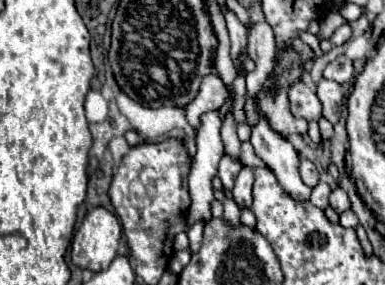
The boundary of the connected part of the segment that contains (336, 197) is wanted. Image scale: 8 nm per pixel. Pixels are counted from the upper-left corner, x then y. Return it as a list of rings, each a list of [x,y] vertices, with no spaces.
[[[335,188],[335,190],[331,190],[331,206],[341,214],[343,210],[347,210],[347,208],[351,208],[351,202],[349,202],[349,196],[347,196],[347,192],[343,190],[343,188]]]

